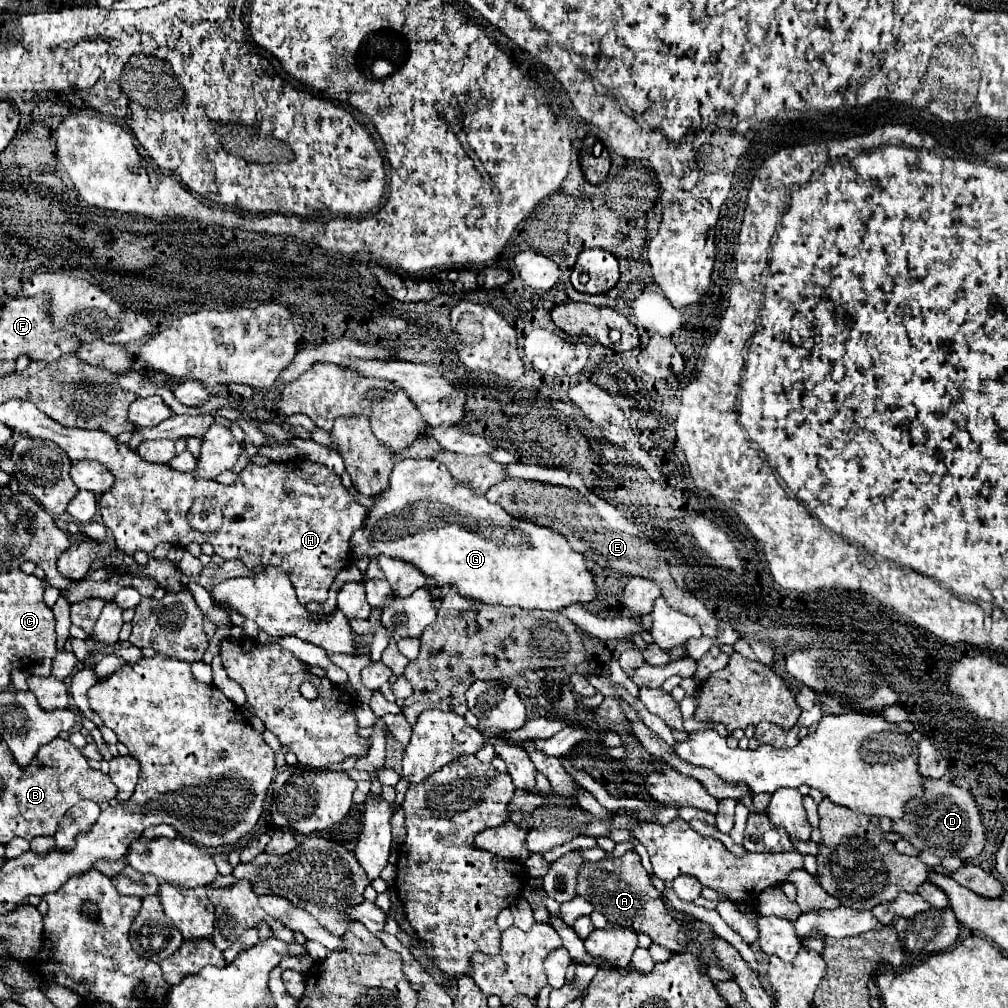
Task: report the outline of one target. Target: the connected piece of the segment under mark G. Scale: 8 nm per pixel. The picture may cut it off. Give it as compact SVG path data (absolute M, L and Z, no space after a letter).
M402 459L400 463L396 463L396 467L394 467L394 471L390 475L388 487L380 495L372 497L372 503L374 505L368 509L364 527L354 531L354 563L358 563L362 557L372 559L372 557L378 557L378 555L388 555L392 559L400 559L400 561L412 563L420 573L424 573L424 577L432 579L436 585L452 585L466 599L476 599L480 603L500 603L500 605L518 605L518 607L526 607L526 609L548 609L548 611L554 611L554 609L562 609L562 607L572 605L572 603L588 603L588 601L592 601L596 597L596 585L592 581L590 571L586 569L584 555L572 551L572 547L568 545L564 535L560 535L558 531L552 531L548 527L540 527L536 523L528 523L528 521L520 521L520 519L510 517L502 507L490 503L486 497L474 495L468 487L456 483L452 479L452 475L448 473L448 469L442 463L438 463L438 461L432 461L432 459Z

